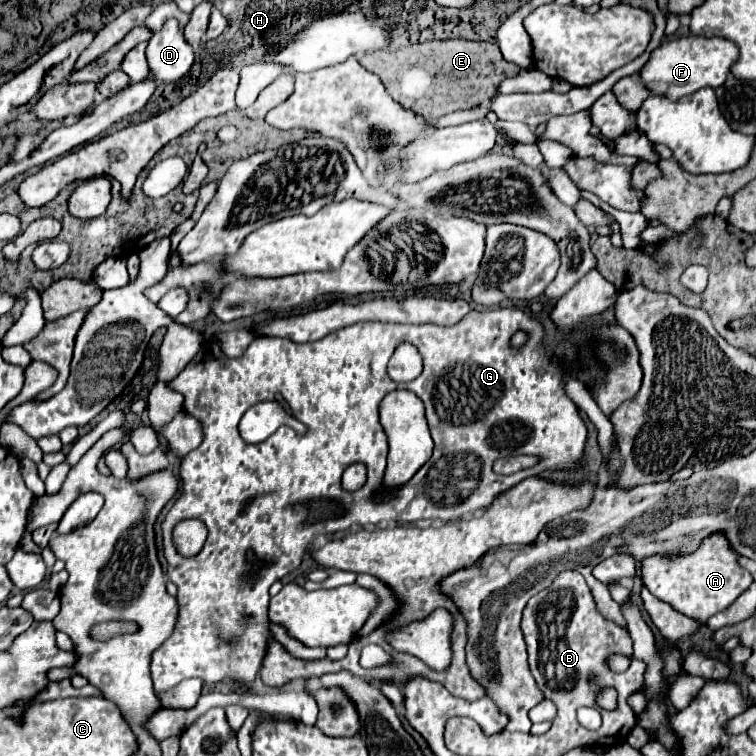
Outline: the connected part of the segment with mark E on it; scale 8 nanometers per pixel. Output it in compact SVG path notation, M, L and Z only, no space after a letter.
M465 39L417 43L417 45L403 47L399 51L377 51L377 53L359 57L359 61L365 69L379 75L385 89L389 89L389 95L397 103L401 103L405 109L411 109L413 113L417 113L425 119L437 119L443 113L451 113L457 109L473 109L473 107L481 105L483 101L491 101L495 95L499 95L497 83L501 83L505 77L515 77L515 73L521 71L521 69L517 69L517 65L503 59L503 55L495 43L465 41Z

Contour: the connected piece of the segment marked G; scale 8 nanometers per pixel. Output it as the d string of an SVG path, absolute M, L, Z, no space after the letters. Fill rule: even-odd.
M493 309L493 311L471 311L467 317L463 317L459 323L451 325L451 327L441 327L441 325L397 325L397 323L381 323L381 321L365 321L365 323L355 323L355 325L349 325L345 329L339 329L331 335L327 335L325 339L321 341L315 341L315 343L303 343L303 345L297 345L289 339L271 339L271 337L255 337L251 341L251 345L247 347L247 351L241 355L241 357L227 357L221 349L221 345L217 341L205 341L199 349L199 353L193 357L193 361L189 361L189 365L175 377L167 383L169 389L177 391L177 393L183 393L185 397L185 403L183 403L183 411L191 417L195 417L201 427L203 427L203 441L201 445L191 453L187 455L183 461L181 461L181 467L179 467L179 477L181 477L181 491L179 491L179 497L175 499L173 507L169 509L169 513L165 515L165 521L161 523L161 533L163 533L163 551L165 551L165 559L167 559L167 577L171 583L177 585L177 605L179 605L179 615L177 615L177 625L171 633L171 637L159 647L153 651L153 657L151 657L151 679L153 679L153 687L155 691L165 691L165 689L171 689L175 687L179 681L183 679L189 679L189 677L199 677L203 681L223 681L223 679L233 679L237 683L251 683L253 679L257 677L259 673L259 667L261 667L261 659L263 659L263 653L265 653L265 647L267 647L267 637L269 637L269 617L268 608L270 602L269 589L275 581L279 581L281 577L285 577L289 571L297 569L301 565L301 557L303 557L303 551L305 547L321 533L337 533L337 531L345 531L349 529L353 523L359 523L359 525L369 525L369 523L379 523L379 521L403 521L403 523L413 523L417 519L443 519L443 521L449 521L449 519L459 519L463 517L465 513L473 513L473 511L479 511L479 509L485 509L491 505L491 501L501 493L501 491L507 491L511 489L513 485L517 485L519 481L527 479L527 477L533 477L533 475L539 475L541 471L565 471L565 469L573 469L577 467L577 463L583 459L583 449L585 449L585 441L587 441L587 429L585 429L585 423L581 421L579 413L577 413L577 407L575 403L565 395L563 391L563 373L565 375L575 376L567 366L570 362L570 350L578 350L580 346L574 342L562 341L560 344L544 346L541 345L541 339L543 339L543 327L541 323L531 317L531 315L525 315L521 309ZM517 331L523 331L527 333L527 341L525 345L521 347L513 347L511 345L511 337L517 333ZM401 343L411 343L415 345L419 351L421 351L421 357L423 357L423 373L409 381L409 383L395 383L389 379L387 375L387 361L389 357L393 355L393 351L401 345ZM395 389L407 389L407 391L413 391L425 405L425 417L427 417L427 423L429 423L429 429L431 429L431 435L433 435L433 441L435 441L435 451L429 459L429 463L425 463L417 473L415 477L395 489L393 493L389 493L387 497L379 499L377 501L377 485L381 481L381 473L385 469L385 455L387 455L387 437L383 433L383 429L379 427L379 401L395 391ZM277 395L289 405L289 409L293 411L293 417L299 419L301 423L307 425L307 435L299 437L299 435L286 425L282 425L271 435L268 439L265 439L262 443L257 445L249 445L241 439L239 431L237 431L237 425L239 425L239 419L243 417L243 413L256 403L262 401L275 401ZM501 455L539 455L541 457L541 465L535 465L531 469L525 469L525 471L519 471L519 473L513 473L513 475L497 475L493 473L491 465L497 457ZM353 463L365 463L367 465L367 483L361 491L357 493L345 493L341 489L341 475L343 471L353 465ZM185 517L197 517L201 519L207 529L209 529L209 535L207 535L207 541L205 541L205 547L203 551L193 557L193 559L185 559L181 555L175 553L175 547L171 543L171 529L175 523L179 523L181 519Z

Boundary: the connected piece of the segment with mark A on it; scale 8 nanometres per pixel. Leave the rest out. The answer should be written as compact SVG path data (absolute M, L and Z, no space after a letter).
M723 533L701 539L701 545L689 555L649 555L641 561L643 585L661 601L673 605L679 613L705 625L709 617L733 605L733 601L753 583L751 575L739 565L739 553L733 551Z

